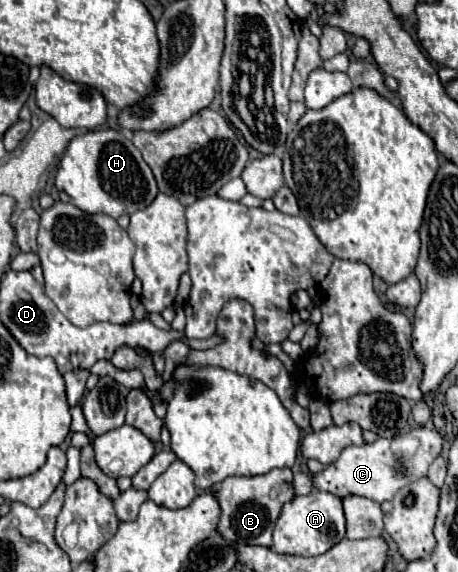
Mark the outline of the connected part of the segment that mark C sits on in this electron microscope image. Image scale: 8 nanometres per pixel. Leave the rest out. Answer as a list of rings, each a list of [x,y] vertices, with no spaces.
[[[416,427],[410,433],[398,437],[398,445],[394,443],[394,451],[392,443],[394,443],[392,439],[378,439],[370,445],[364,443],[364,445],[346,447],[334,463],[324,467],[324,471],[310,475],[314,489],[328,491],[340,499],[346,499],[350,495],[360,495],[384,503],[390,501],[402,487],[406,487],[406,483],[414,483],[414,479],[426,477],[430,463],[442,451],[440,433],[428,427]]]

